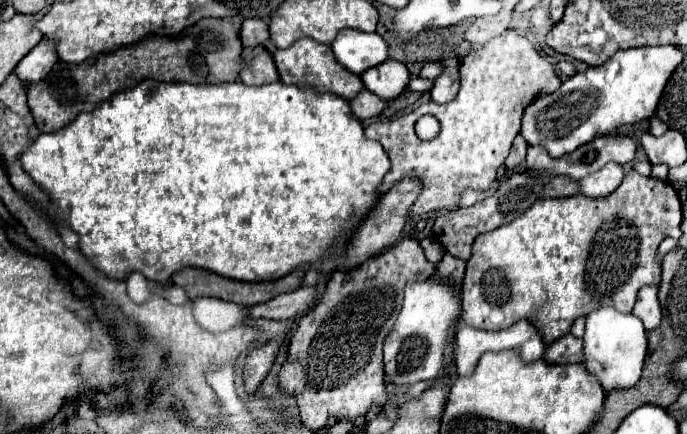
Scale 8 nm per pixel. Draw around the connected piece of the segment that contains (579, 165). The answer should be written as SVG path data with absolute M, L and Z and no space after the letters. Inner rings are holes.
M600 136L600 138L594 138L592 142L584 144L582 148L578 148L572 154L566 154L562 158L552 158L552 156L548 156L548 152L544 148L530 146L528 156L526 156L526 164L528 164L528 170L540 170L540 172L548 172L552 176L570 176L572 180L582 180L584 176L598 172L608 162L618 162L618 164L630 162L636 154L636 148L638 148L638 142L628 136Z

